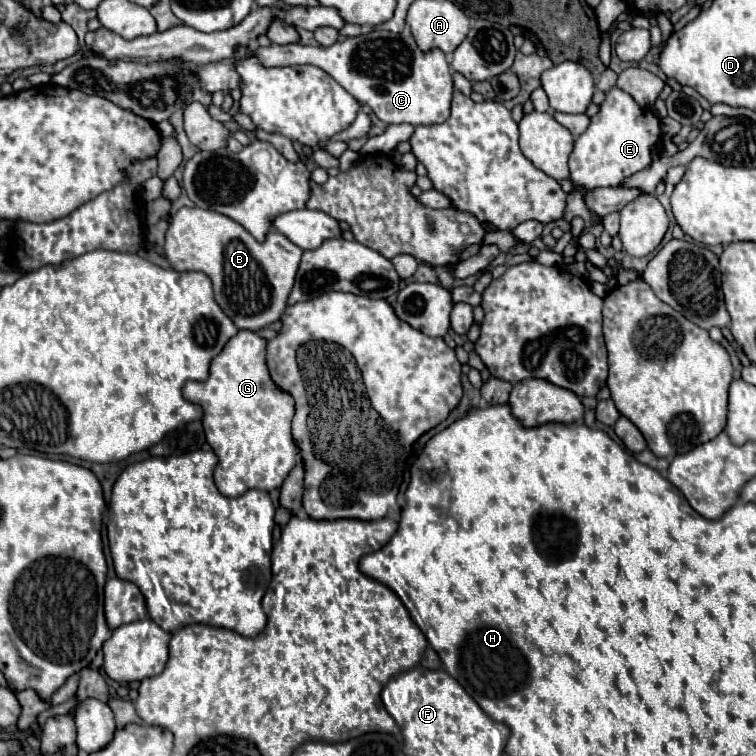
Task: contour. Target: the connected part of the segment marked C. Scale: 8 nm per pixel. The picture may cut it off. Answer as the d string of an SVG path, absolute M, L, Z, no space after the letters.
M373 30L355 38L335 42L333 46L305 46L295 44L271 44L269 48L249 50L249 54L259 54L263 66L295 66L313 64L331 74L349 94L359 102L371 106L373 114L387 124L439 124L449 118L449 104L453 94L451 70L445 54L439 48L429 52L419 50L413 34L409 30L393 34L387 30Z

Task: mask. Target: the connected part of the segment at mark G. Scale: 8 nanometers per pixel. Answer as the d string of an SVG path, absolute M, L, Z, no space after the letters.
M239 330L213 358L213 368L205 382L187 382L183 396L203 408L203 428L207 442L219 456L215 484L223 496L241 496L247 490L271 492L297 464L299 448L291 436L295 400L279 390L271 380L265 362L267 340L257 332Z

